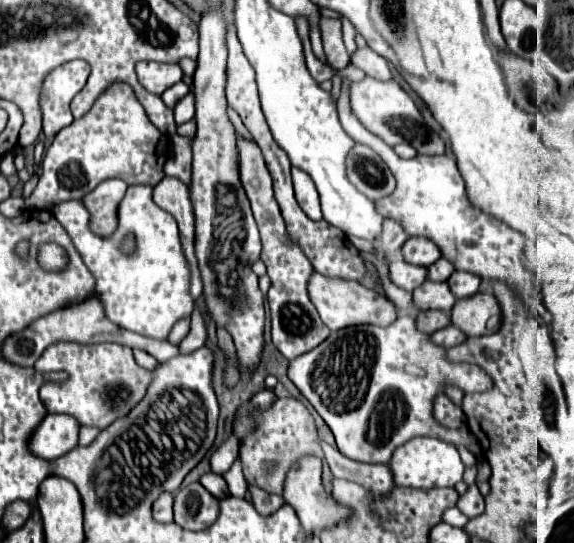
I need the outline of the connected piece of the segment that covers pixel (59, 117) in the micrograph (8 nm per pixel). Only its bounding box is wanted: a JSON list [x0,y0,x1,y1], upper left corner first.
[41,60,89,140]

